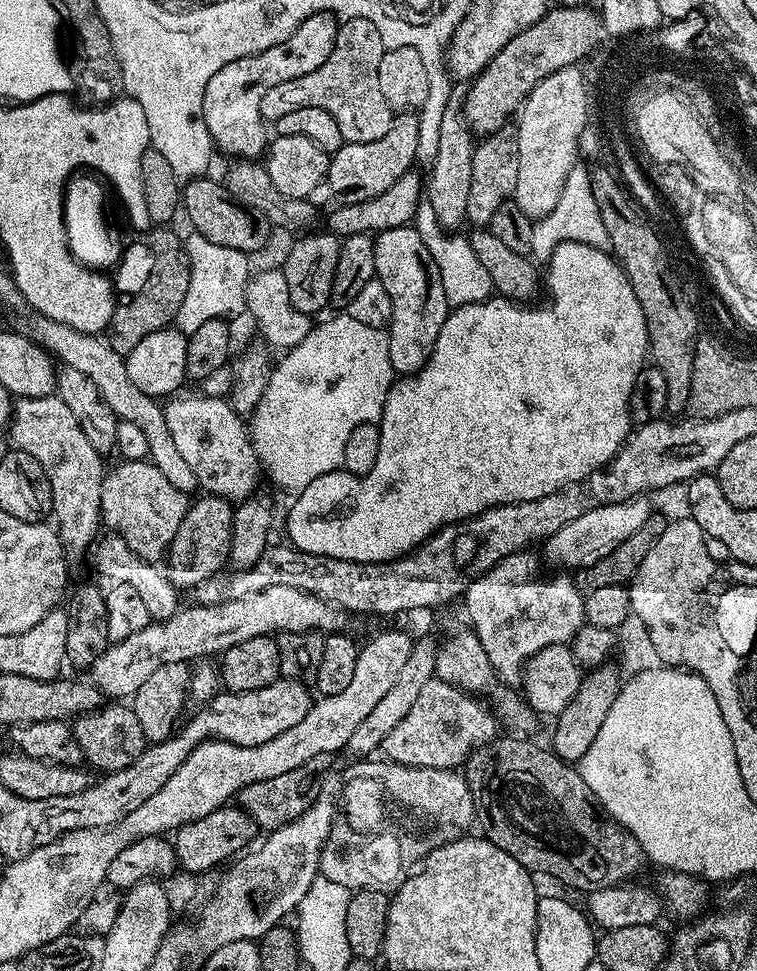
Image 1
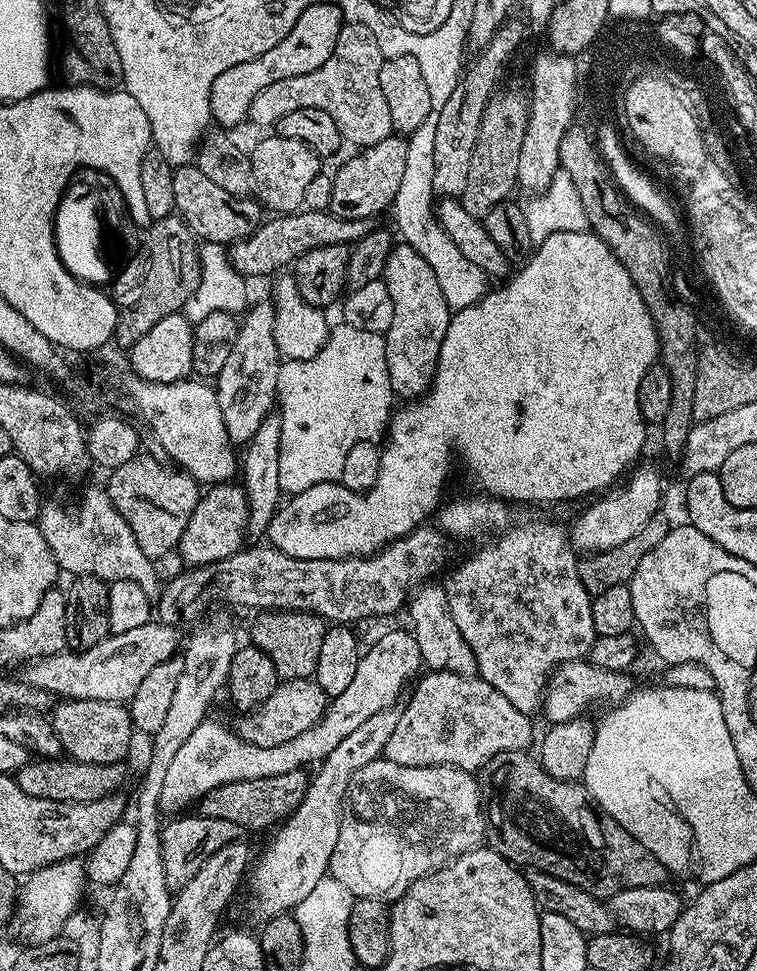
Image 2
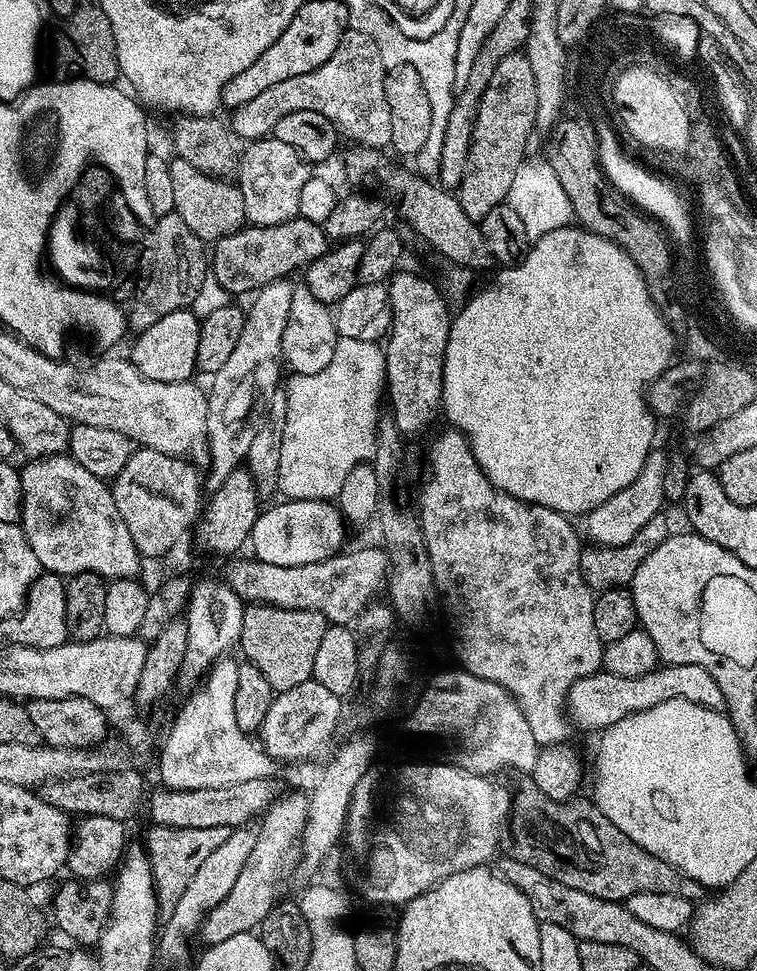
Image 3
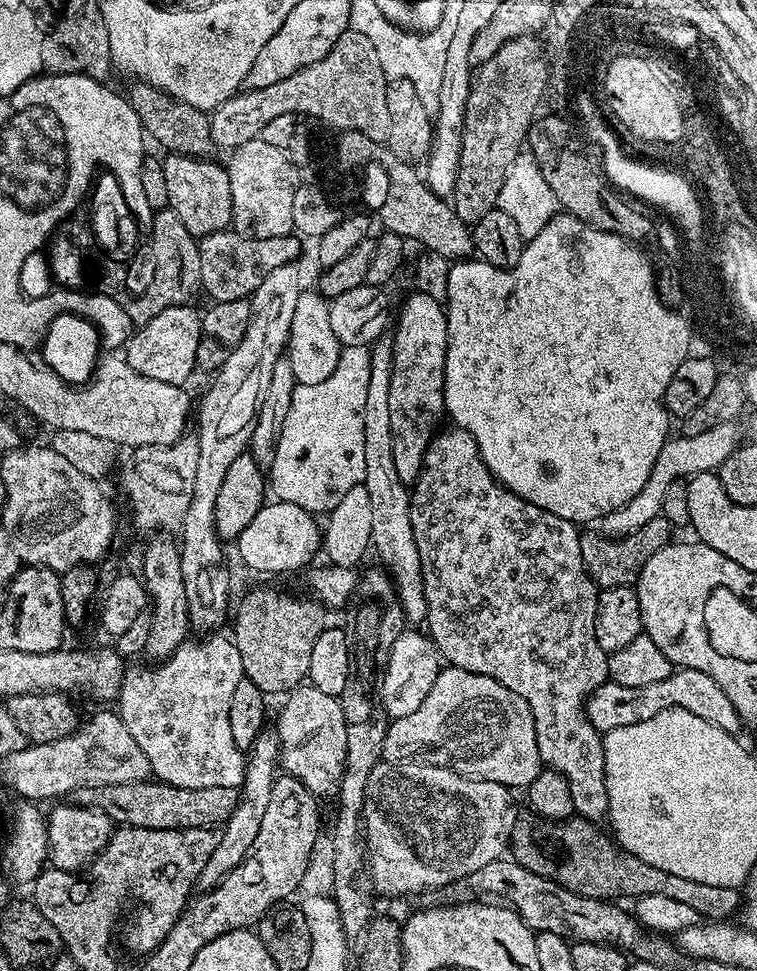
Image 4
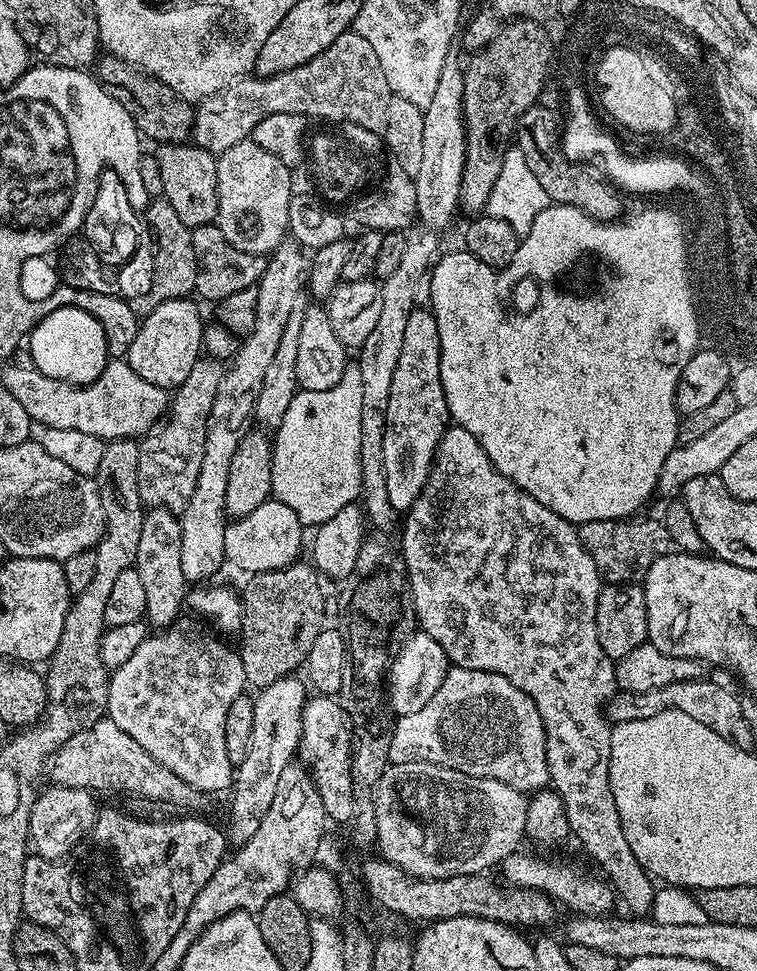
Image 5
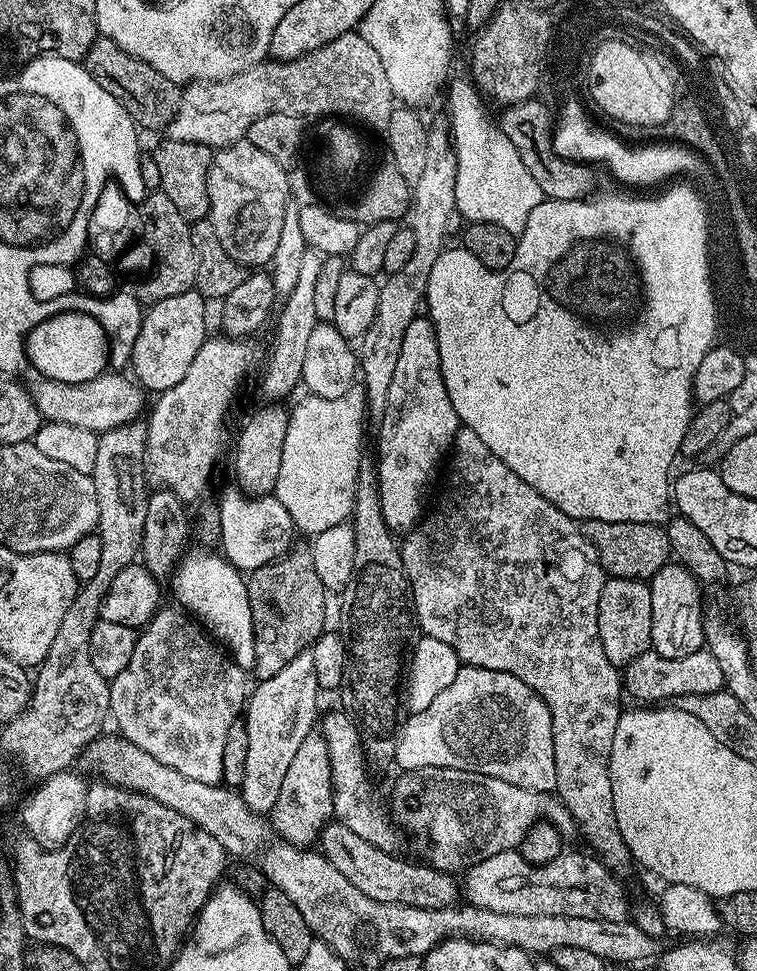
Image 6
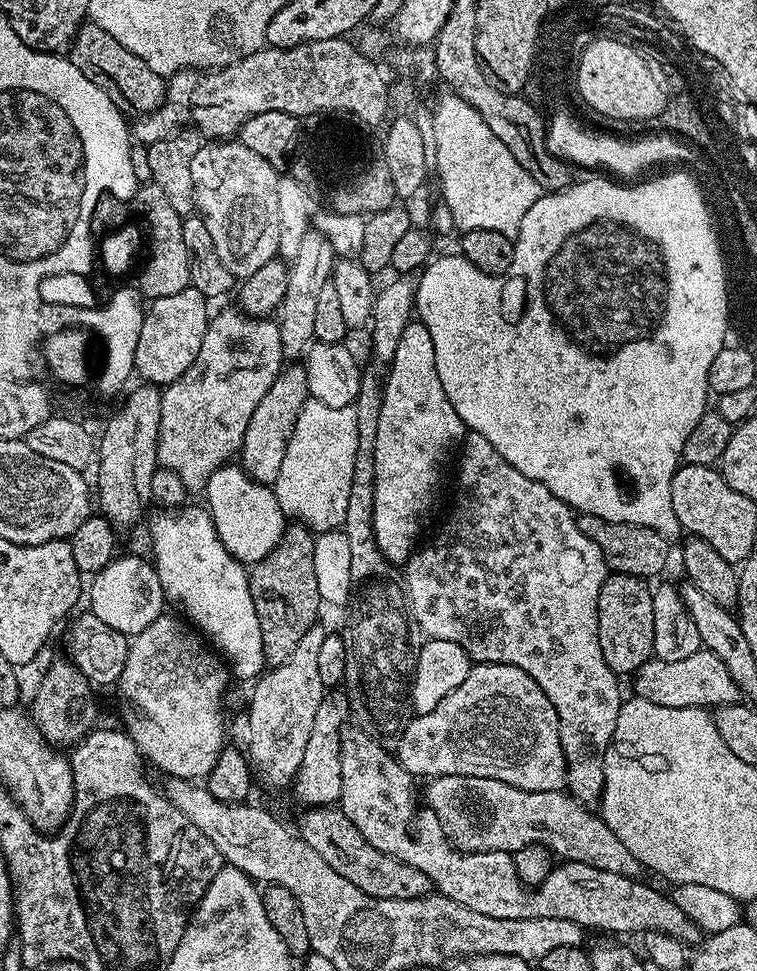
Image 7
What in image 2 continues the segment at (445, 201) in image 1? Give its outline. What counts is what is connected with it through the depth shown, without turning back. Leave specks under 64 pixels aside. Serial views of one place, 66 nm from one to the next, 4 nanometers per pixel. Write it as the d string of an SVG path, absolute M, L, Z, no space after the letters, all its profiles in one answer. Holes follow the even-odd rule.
M515 18L504 21L496 31L494 38L485 48L479 49L476 61L469 63L460 73L458 86L454 86L446 106L439 115L434 141L434 182L433 190L440 198L460 198L466 190L466 178L470 178L470 162L474 158L474 146L478 142L478 130L482 126L482 114L488 105L488 99L501 83L500 75L508 64L512 52L520 48L524 40L525 25Z

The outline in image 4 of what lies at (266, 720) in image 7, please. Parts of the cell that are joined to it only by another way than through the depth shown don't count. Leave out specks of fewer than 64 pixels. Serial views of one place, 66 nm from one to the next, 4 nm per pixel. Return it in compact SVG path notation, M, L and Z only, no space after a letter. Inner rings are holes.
M272 730L261 732L256 743L252 745L250 755L246 760L244 782L240 788L238 806L234 810L234 814L230 814L228 821L222 825L218 846L214 848L214 854L210 854L206 866L202 868L202 874L198 881L201 889L213 888L223 876L230 874L230 870L234 870L234 866L238 866L238 862L242 862L242 858L250 850L250 846L254 846L254 838L258 838L262 817L266 815L266 806L270 803L270 790L278 775L279 758L280 737Z

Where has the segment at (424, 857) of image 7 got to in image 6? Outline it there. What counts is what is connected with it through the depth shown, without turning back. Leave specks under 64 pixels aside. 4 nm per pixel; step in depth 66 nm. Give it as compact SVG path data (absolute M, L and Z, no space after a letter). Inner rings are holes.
M343 710L323 713L322 731L326 738L328 753L332 759L332 814L339 823L350 826L358 838L366 838L370 846L378 846L387 852L396 852L397 825L389 809L376 797L372 784L368 781L370 765L364 758L364 747L356 729L356 723ZM518 850L499 852L463 873L463 899L475 908L494 910L494 914L562 914L566 918L598 918L606 922L622 922L629 919L630 904L628 908L625 881L615 872L611 872L595 855L584 852L565 850L558 858L554 858L554 862L545 864L526 862L526 858L522 858Z

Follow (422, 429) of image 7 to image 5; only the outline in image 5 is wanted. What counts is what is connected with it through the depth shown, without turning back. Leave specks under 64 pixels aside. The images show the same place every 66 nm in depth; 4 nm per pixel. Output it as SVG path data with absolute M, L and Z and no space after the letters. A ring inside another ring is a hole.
M417 306L410 314L406 325L402 355L399 356L398 366L394 369L394 378L390 382L390 403L386 405L386 434L383 438L386 494L390 494L390 506L394 506L397 513L407 513L408 508L414 506L418 494L422 494L422 486L426 486L426 478L430 474L434 450L438 450L438 442L448 427L450 427L450 417L442 386L438 322L427 307Z

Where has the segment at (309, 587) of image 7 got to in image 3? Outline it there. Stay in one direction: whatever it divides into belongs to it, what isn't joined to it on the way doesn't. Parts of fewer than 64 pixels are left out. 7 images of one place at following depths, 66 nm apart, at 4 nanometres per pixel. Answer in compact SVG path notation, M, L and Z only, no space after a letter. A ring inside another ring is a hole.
M248 604L244 609L244 618L248 622L268 620L265 624L260 624L256 628L256 649L253 650L250 660L251 663L257 664L264 671L273 693L290 690L290 686L302 686L302 682L312 679L314 658L319 644L322 643L322 634L326 634L326 630L330 626L328 620L322 614L318 614L314 610L290 610L270 604Z

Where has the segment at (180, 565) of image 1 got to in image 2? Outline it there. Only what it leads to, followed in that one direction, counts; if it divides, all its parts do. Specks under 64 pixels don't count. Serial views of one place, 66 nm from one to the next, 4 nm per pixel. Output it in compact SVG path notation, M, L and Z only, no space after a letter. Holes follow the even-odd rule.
M239 483L213 484L201 495L194 506L194 514L190 514L190 522L186 522L186 530L182 530L182 538L178 556L185 560L185 565L199 566L213 564L215 560L225 560L240 551L246 544L246 529L248 527L248 503L243 487Z

